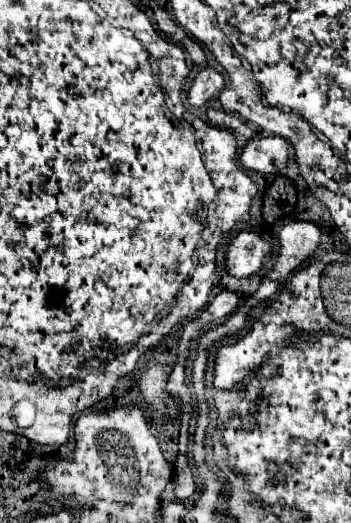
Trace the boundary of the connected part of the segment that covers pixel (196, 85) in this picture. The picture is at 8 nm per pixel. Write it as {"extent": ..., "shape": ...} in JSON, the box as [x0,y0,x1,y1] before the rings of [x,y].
{"extent":[187,67,225,107],"shape":[[[205,67],[197,73],[197,77],[193,79],[191,87],[189,87],[189,97],[187,101],[193,107],[201,107],[205,103],[209,103],[213,97],[217,97],[221,93],[221,89],[225,87],[223,77],[213,69],[213,67]]]}

